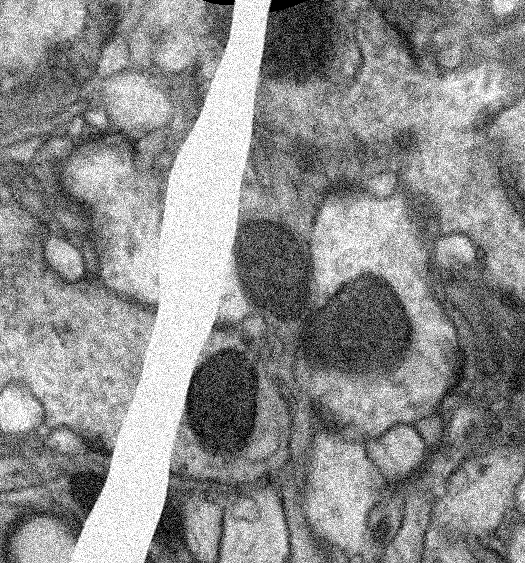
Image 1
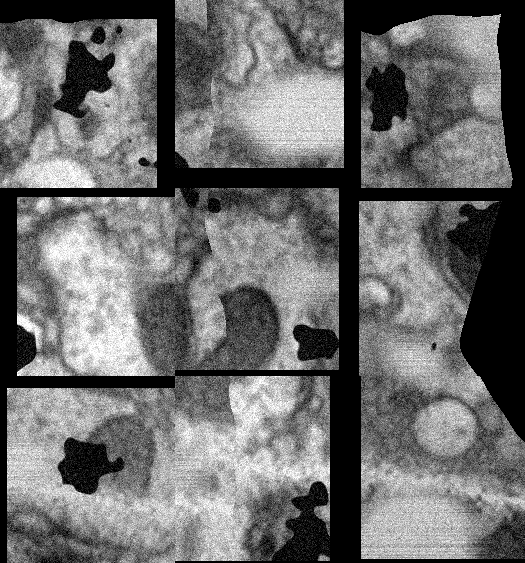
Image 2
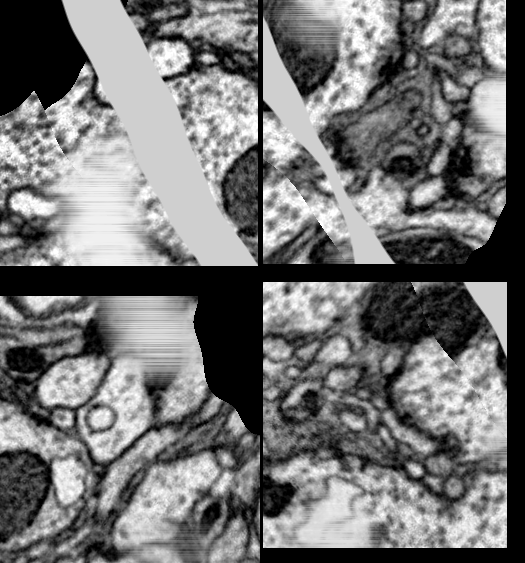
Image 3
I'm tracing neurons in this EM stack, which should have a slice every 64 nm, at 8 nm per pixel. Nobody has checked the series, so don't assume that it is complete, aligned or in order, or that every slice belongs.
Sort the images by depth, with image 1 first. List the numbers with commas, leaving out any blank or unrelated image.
1, 2, 3

